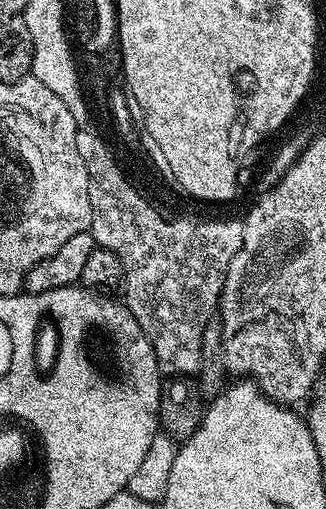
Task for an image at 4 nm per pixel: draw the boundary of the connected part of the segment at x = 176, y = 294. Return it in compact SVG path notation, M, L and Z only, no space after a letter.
M78 132L76 141L90 182L90 231L99 247L118 254L122 262L123 303L150 338L161 377L195 377L202 362L202 330L217 315L228 267L244 241L243 223L202 218L198 225L164 224L121 180L104 144Z

